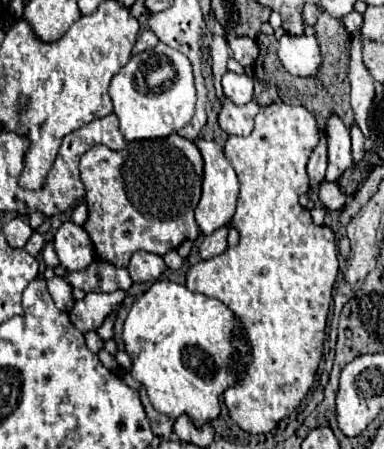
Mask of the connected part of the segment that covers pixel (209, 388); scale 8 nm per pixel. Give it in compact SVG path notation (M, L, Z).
M168 279L152 283L150 289L134 301L124 321L122 339L126 345L126 353L132 359L130 373L136 381L140 381L146 387L148 397L156 411L166 413L170 419L176 419L178 415L186 413L194 419L196 425L212 421L220 415L218 395L222 395L224 389L236 383L236 377L228 371L228 367L236 363L232 355L236 351L246 351L246 343L232 333L236 325L238 319L228 311L224 303L200 293L192 293L184 285Z

